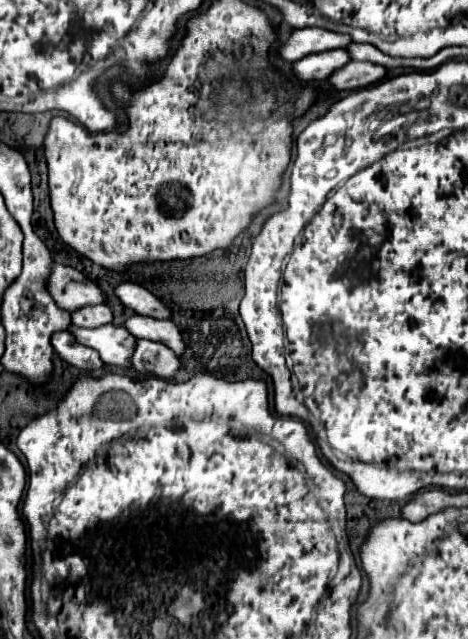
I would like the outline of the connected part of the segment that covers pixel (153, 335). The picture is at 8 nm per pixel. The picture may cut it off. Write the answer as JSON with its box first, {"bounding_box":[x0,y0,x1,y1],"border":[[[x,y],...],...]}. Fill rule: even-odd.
{"bounding_box":[124,314,184,356],"border":[[[134,314],[128,320],[124,320],[124,328],[136,338],[146,338],[146,340],[168,346],[178,356],[184,352],[184,342],[182,342],[180,330],[170,320],[158,320],[158,318]]]}

